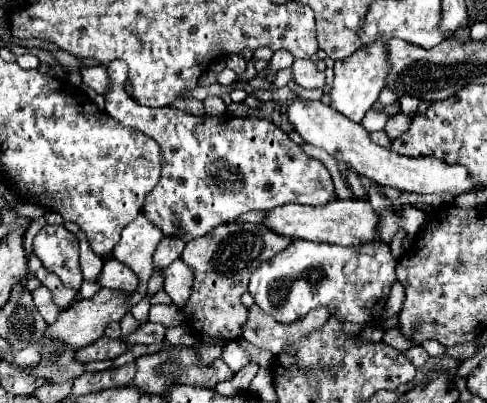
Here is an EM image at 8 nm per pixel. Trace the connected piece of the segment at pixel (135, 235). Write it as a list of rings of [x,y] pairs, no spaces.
[[[140,214],[138,218],[134,218],[134,222],[130,222],[124,230],[122,230],[122,238],[118,242],[118,246],[114,248],[114,258],[120,260],[122,264],[126,264],[128,268],[132,268],[142,286],[140,292],[146,294],[146,284],[152,276],[152,254],[158,246],[158,242],[162,240],[162,230],[156,230],[156,226],[144,216]]]

